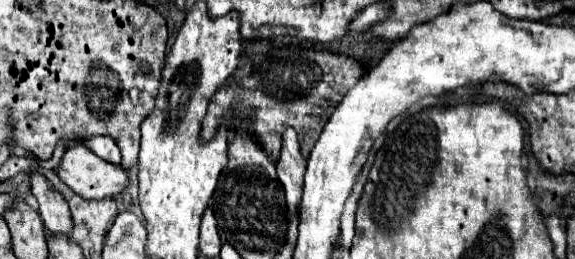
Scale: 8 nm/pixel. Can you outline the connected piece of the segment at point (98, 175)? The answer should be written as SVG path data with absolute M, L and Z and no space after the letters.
M75 142L73 146L67 148L67 152L61 158L57 176L79 196L87 198L87 200L101 200L107 196L117 196L121 194L127 184L129 184L129 176L127 170L123 166L115 166L111 162L105 162L103 158L99 158L97 154L93 154L83 142Z

